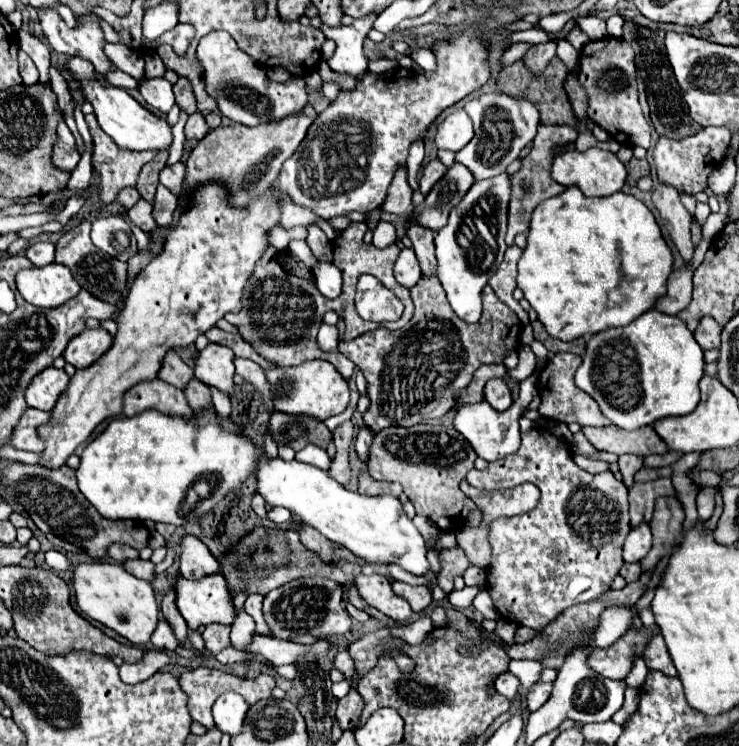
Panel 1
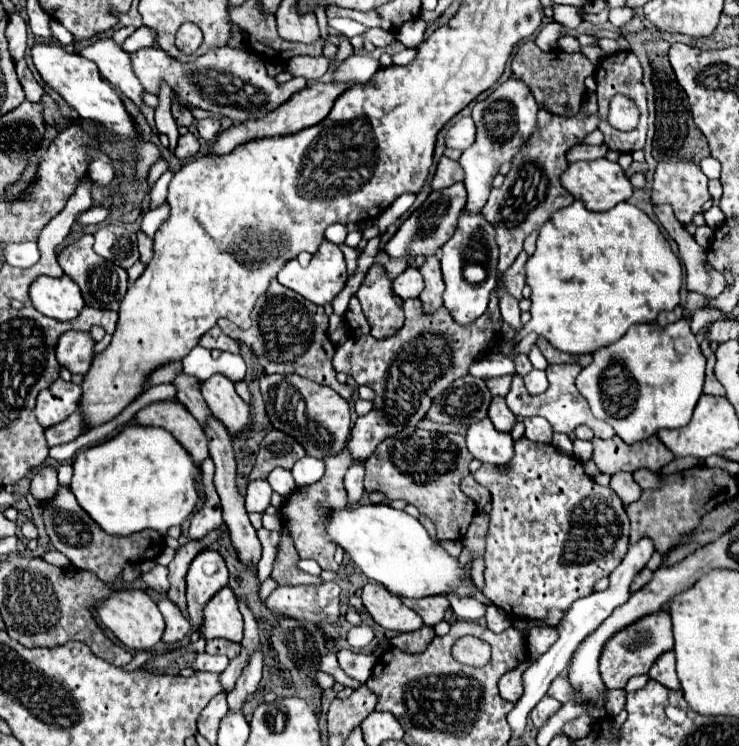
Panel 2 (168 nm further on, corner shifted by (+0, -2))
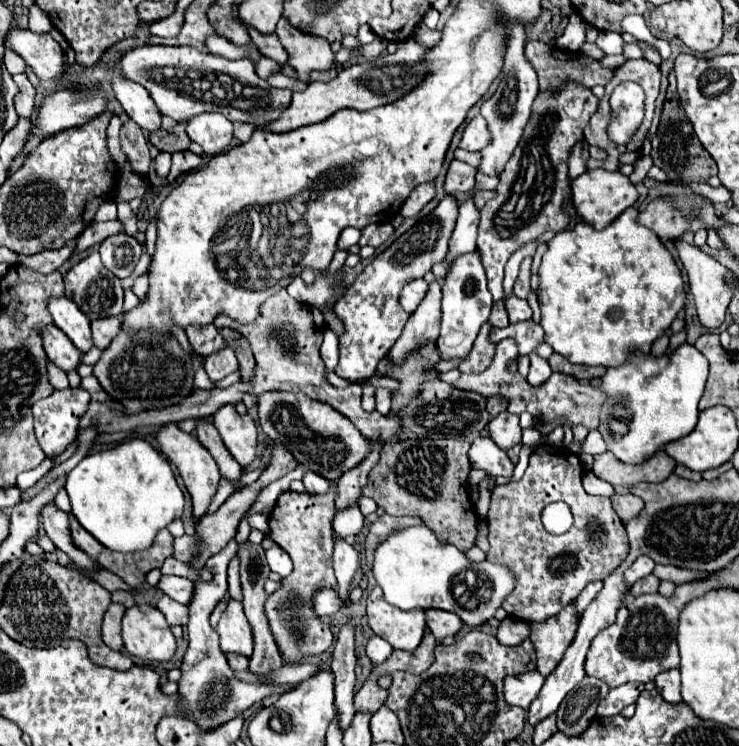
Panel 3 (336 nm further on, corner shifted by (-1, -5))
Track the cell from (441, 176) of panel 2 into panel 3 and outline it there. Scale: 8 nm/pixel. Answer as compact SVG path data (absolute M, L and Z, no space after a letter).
M453 159L447 171L447 177L445 177L445 191L449 195L457 191L471 191L475 185L475 173L477 173L475 167Z

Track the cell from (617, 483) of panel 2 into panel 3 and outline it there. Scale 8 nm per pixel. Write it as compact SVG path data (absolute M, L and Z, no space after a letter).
M629 493L629 495L613 495L611 501L613 501L615 513L619 515L619 519L621 519L623 523L627 523L629 519L637 517L639 511L641 511L641 507L643 507L641 499L637 499L637 497L631 495L631 493Z

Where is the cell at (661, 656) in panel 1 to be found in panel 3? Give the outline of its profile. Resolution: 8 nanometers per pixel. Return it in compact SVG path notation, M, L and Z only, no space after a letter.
M669 669L669 671L663 671L661 675L657 675L655 679L657 683L657 691L663 695L665 701L673 703L673 705L679 705L683 699L681 699L681 679L679 679L679 669Z

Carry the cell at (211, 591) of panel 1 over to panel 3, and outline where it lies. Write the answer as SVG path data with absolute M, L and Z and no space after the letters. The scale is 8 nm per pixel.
M235 599L229 601L229 605L223 611L215 629L221 637L221 651L223 653L239 653L239 655L251 657L253 631L251 631L251 623L247 621L239 601L235 601Z

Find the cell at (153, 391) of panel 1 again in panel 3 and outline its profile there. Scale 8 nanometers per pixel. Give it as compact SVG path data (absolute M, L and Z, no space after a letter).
M169 423L165 425L159 435L157 435L157 441L161 445L161 451L169 457L169 461L177 467L189 495L191 495L191 501L193 501L193 519L195 523L207 515L207 509L209 509L209 503L213 499L213 495L217 493L217 487L219 487L219 471L217 471L217 465L215 465L215 459L209 455L209 451L205 451L205 447L201 447L199 439L191 433L183 433L175 423Z

